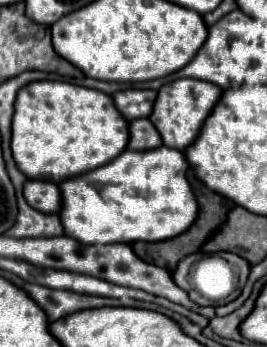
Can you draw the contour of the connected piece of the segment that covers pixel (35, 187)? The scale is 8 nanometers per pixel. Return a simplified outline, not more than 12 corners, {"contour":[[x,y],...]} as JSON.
{"contour":[[27,180],[25,200],[39,212],[57,214],[59,186]]}

